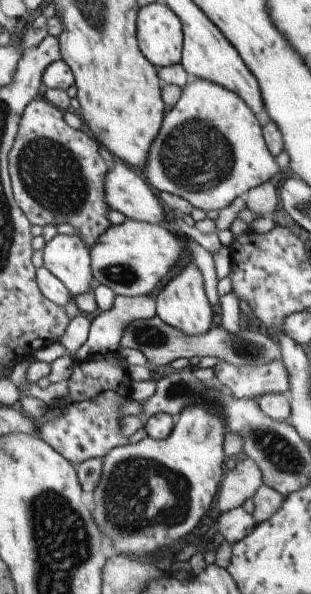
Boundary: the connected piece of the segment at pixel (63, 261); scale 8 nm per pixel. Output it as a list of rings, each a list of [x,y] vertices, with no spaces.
[[[56,234],[43,247],[43,267],[60,279],[75,297],[94,289],[91,251],[79,235]]]

